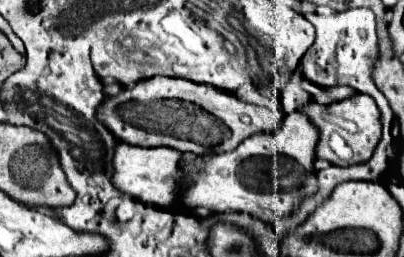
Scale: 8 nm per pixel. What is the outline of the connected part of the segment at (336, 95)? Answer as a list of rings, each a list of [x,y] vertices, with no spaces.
[[[336,86],[336,88],[318,88],[322,90],[322,96],[318,98],[320,104],[332,104],[332,102],[338,102],[346,96],[354,96],[356,92],[352,88],[344,88],[344,86]]]

